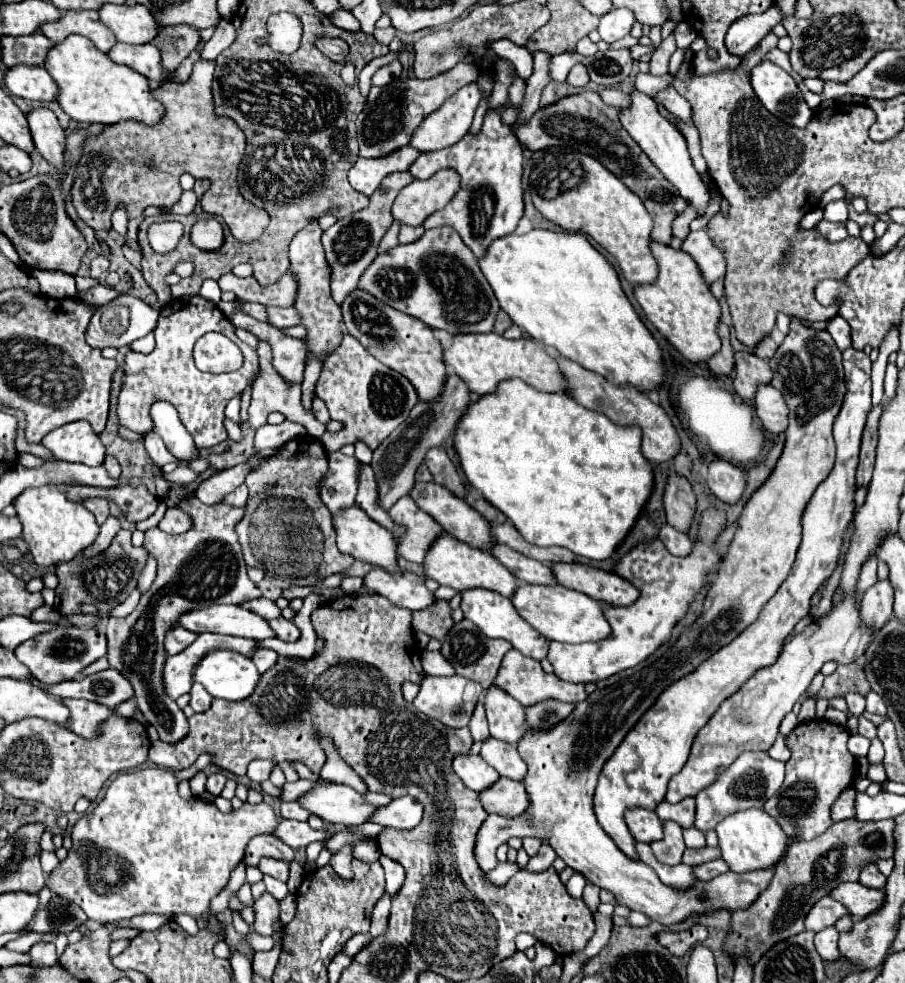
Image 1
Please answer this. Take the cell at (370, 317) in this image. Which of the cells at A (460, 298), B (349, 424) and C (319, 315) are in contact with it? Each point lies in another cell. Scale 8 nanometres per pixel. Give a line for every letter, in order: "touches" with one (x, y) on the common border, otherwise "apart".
A: touches (394, 307)
B: touches (385, 364)
C: touches (342, 320)

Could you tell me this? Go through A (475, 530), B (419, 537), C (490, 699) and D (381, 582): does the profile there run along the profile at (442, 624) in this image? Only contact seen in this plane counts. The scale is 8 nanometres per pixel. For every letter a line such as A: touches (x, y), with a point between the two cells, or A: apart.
A: apart
B: apart
C: apart
D: touches (424, 608)

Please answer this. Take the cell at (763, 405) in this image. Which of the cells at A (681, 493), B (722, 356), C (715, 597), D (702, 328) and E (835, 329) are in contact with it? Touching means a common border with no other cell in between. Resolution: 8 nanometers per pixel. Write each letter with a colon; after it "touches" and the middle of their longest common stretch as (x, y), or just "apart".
A: apart
B: apart
C: touches (784, 402)
D: apart
E: apart

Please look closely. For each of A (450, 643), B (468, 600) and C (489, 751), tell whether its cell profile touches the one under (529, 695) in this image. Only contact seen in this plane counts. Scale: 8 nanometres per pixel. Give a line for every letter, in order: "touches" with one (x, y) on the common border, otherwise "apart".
A: touches (500, 664)
B: touches (525, 654)
C: apart

